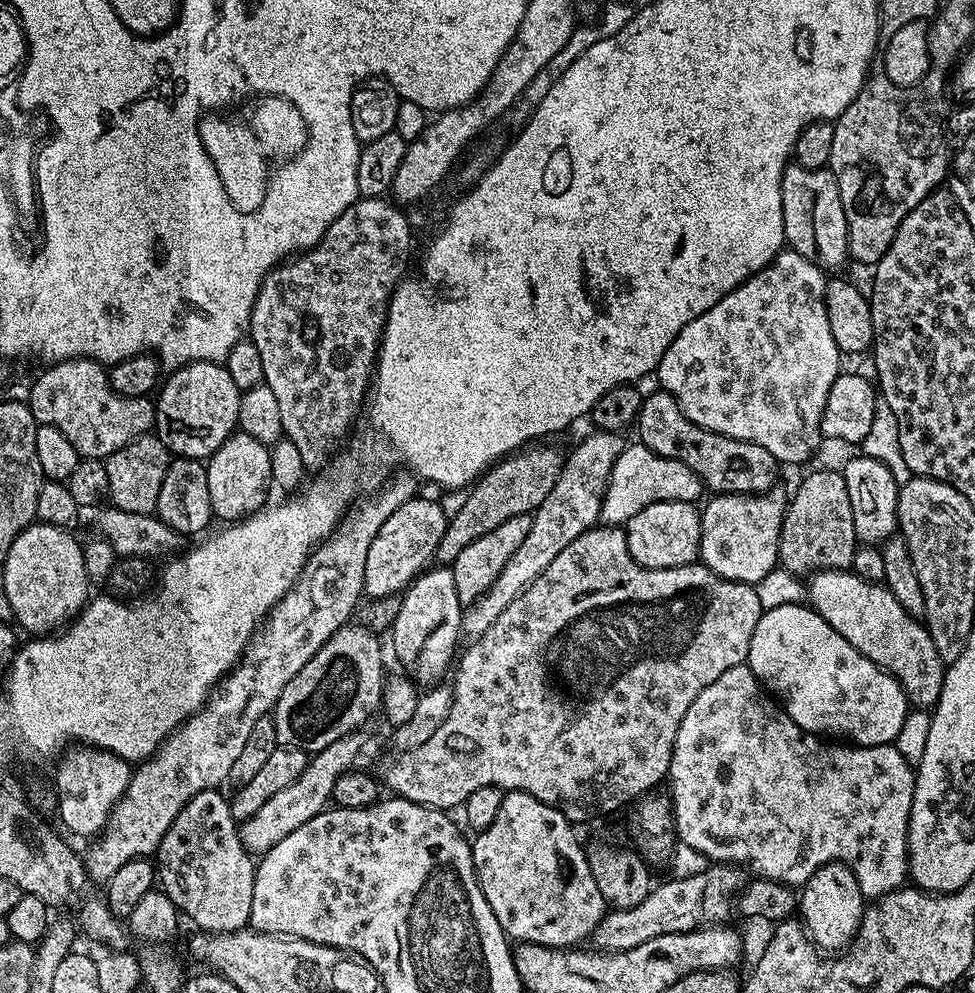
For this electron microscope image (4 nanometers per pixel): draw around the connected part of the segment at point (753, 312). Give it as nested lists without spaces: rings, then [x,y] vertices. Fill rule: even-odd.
[[[782,250],[758,274],[754,274],[746,282],[742,282],[730,294],[726,294],[710,310],[706,310],[694,322],[690,322],[670,342],[666,354],[662,354],[662,362],[658,369],[659,387],[669,392],[678,402],[678,406],[698,426],[710,430],[714,434],[722,434],[726,438],[738,438],[742,442],[754,442],[766,450],[781,465],[804,464],[816,452],[816,447],[822,444],[820,423],[826,410],[826,398],[830,398],[830,386],[842,374],[840,347],[834,342],[834,334],[830,334],[830,318],[826,318],[826,302],[824,301],[824,285],[826,283],[825,269],[819,268],[814,262],[802,258],[802,254],[791,250]]]

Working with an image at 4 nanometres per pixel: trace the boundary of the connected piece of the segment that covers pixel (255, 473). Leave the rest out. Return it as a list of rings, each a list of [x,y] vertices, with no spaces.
[[[235,431],[218,446],[218,450],[206,460],[206,486],[210,486],[212,515],[220,522],[235,522],[252,516],[269,503],[268,491],[274,488],[269,445],[250,438],[250,434]]]

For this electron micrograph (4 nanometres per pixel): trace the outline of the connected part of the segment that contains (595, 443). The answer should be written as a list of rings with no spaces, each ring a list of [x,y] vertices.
[[[592,430],[592,433],[577,446],[571,453],[567,453],[564,461],[562,474],[558,474],[558,482],[554,482],[554,490],[546,494],[546,502],[538,506],[535,512],[531,513],[530,534],[522,538],[522,546],[508,559],[506,566],[498,574],[498,578],[490,586],[488,592],[482,593],[478,599],[472,601],[463,609],[463,635],[468,638],[475,638],[486,634],[498,614],[518,598],[582,534],[586,529],[593,527],[600,520],[600,507],[604,491],[610,478],[610,470],[614,470],[614,462],[618,462],[618,454],[626,447],[626,440],[619,432],[603,432]]]

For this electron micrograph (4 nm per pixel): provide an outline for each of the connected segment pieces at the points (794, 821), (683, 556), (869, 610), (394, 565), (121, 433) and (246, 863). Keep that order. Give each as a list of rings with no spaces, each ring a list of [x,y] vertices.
[[[747,663],[734,666],[730,670],[726,670],[726,674],[722,674],[714,682],[710,682],[710,686],[706,686],[706,690],[702,690],[702,694],[698,694],[698,698],[694,698],[694,702],[690,702],[690,710],[686,710],[686,718],[682,718],[682,726],[678,726],[678,738],[674,738],[674,750],[670,758],[670,770],[666,777],[666,788],[670,793],[672,802],[672,823],[674,831],[678,837],[679,843],[686,846],[694,846],[694,850],[698,850],[698,854],[702,854],[710,862],[719,862],[722,864],[730,864],[733,866],[745,866],[749,864],[752,867],[752,876],[762,880],[773,880],[774,882],[787,884],[789,886],[802,886],[810,878],[810,874],[814,874],[814,870],[818,870],[823,864],[845,864],[850,866],[850,870],[854,870],[854,878],[858,878],[858,886],[862,890],[862,894],[866,898],[875,898],[885,896],[888,892],[892,892],[895,888],[905,887],[908,875],[908,823],[910,822],[910,810],[914,802],[914,786],[916,785],[916,773],[913,765],[906,762],[906,758],[902,758],[902,754],[898,754],[895,743],[883,744],[882,746],[870,746],[862,748],[859,746],[849,746],[844,742],[829,742],[827,739],[821,738],[811,732],[802,730],[794,723],[784,711],[783,707],[765,689],[762,687],[756,676],[748,669]]]
[[[654,502],[628,520],[626,531],[634,562],[647,568],[677,568],[700,555],[700,512],[686,502]]]
[[[830,570],[829,572],[813,572],[806,584],[806,600],[814,611],[820,615],[854,650],[858,650],[870,662],[874,662],[883,672],[888,672],[892,677],[900,682],[902,690],[906,694],[909,705],[916,710],[928,710],[936,705],[938,698],[942,694],[942,682],[946,665],[944,659],[938,654],[938,646],[934,646],[934,638],[930,638],[927,627],[917,617],[906,614],[890,594],[890,590],[885,588],[883,583],[862,578],[857,572],[851,570]]]
[[[423,494],[398,506],[398,510],[394,510],[394,514],[382,522],[382,530],[378,530],[370,546],[370,554],[366,558],[364,596],[382,600],[386,596],[403,593],[433,563],[449,519],[449,513],[444,513],[444,508],[438,501],[427,500]]]
[[[64,360],[61,364],[52,364],[32,384],[26,403],[34,414],[37,425],[54,426],[54,430],[62,430],[66,438],[78,450],[82,458],[104,460],[110,454],[122,450],[138,437],[151,433],[156,422],[156,405],[148,396],[123,396],[110,386],[105,365],[97,360]]]
[[[210,789],[206,791],[199,791],[179,811],[178,817],[171,823],[169,830],[162,838],[156,851],[156,865],[157,865],[157,879],[161,891],[165,896],[168,896],[177,911],[184,917],[190,918],[195,924],[196,928],[204,932],[214,933],[230,933],[243,931],[249,925],[250,907],[254,896],[254,878],[256,877],[256,862],[251,853],[242,846],[238,822],[233,818],[231,803],[226,796],[223,796],[223,791],[219,789]]]

